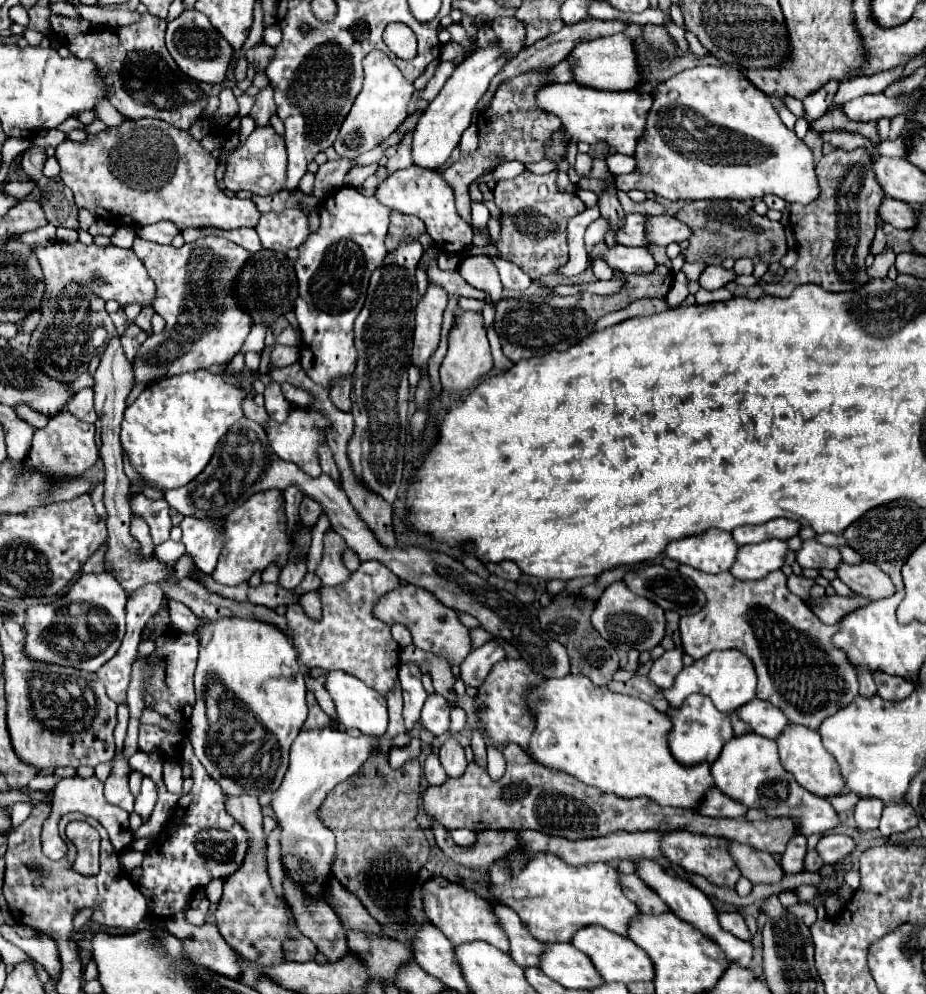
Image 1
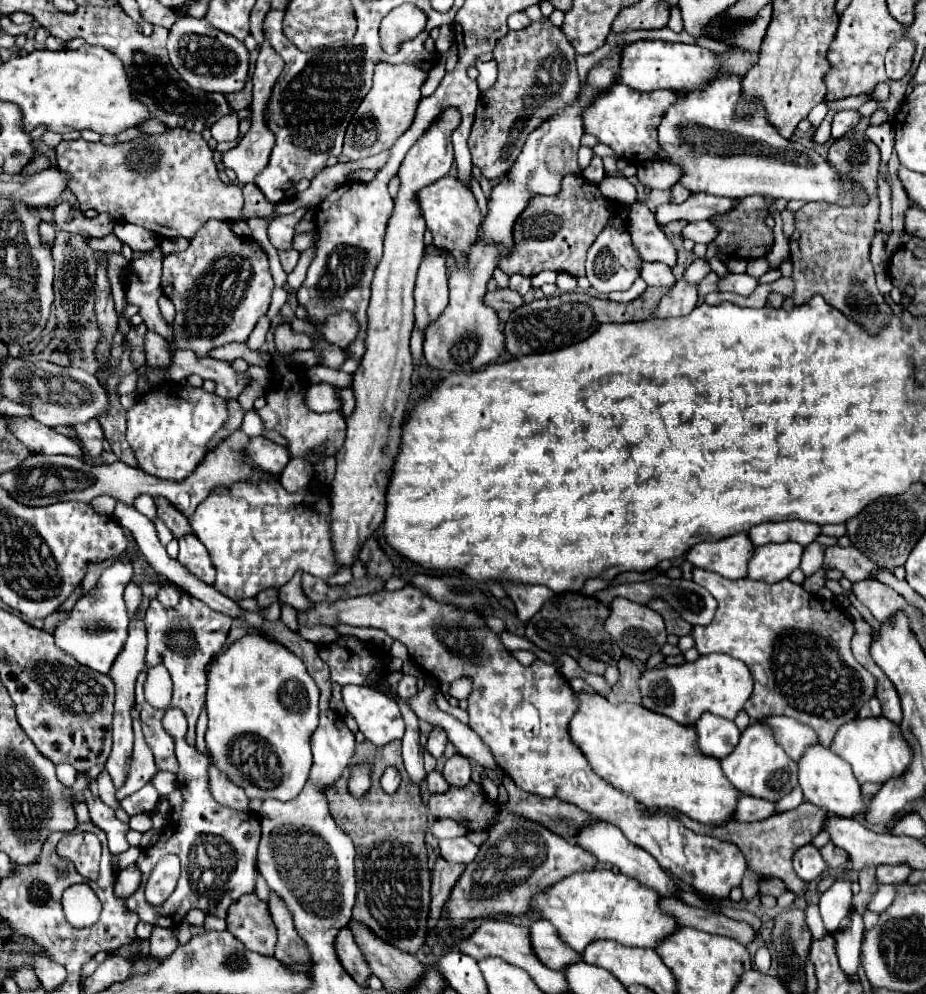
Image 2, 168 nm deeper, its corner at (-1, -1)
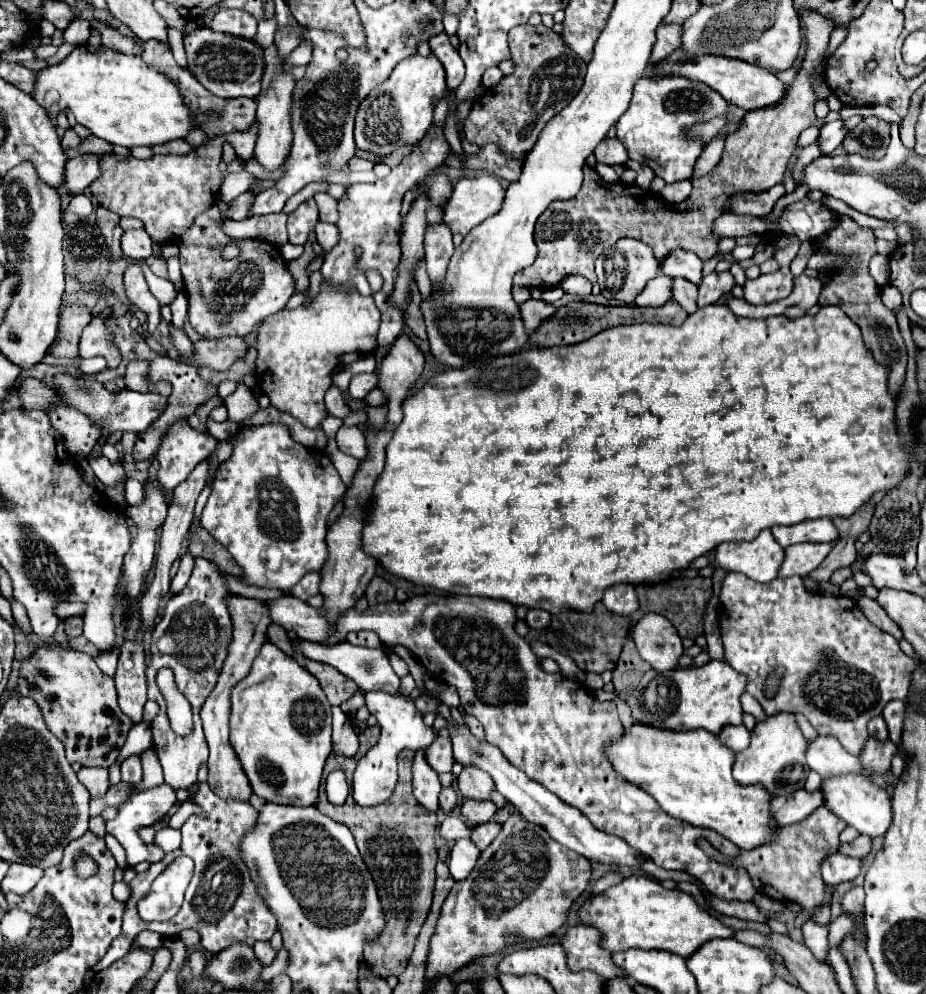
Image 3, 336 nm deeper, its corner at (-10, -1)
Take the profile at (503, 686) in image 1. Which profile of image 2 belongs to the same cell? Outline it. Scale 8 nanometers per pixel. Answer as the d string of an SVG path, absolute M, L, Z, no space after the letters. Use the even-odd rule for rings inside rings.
M414 585L400 591L374 591L362 597L338 599L332 603L314 603L308 611L298 611L298 623L306 627L340 623L352 627L374 627L386 631L392 639L406 645L412 661L442 683L460 677L472 679L472 693L468 695L470 727L492 749L496 763L514 783L540 797L556 797L572 803L598 821L616 825L630 843L648 851L658 865L692 885L696 891L726 899L732 887L738 887L746 861L738 847L730 843L698 835L682 825L678 817L652 815L632 795L614 789L598 777L582 751L572 743L568 723L574 717L578 703L568 681L544 661L530 667L520 665L502 645L500 637L492 633L482 615L474 609L460 609L452 603L438 603Z

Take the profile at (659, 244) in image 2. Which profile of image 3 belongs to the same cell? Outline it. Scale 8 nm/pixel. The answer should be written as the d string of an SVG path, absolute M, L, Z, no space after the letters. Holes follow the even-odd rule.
M673 251L673 255L663 259L661 263L661 271L665 275L683 277L695 285L701 281L701 267L701 259L691 251Z

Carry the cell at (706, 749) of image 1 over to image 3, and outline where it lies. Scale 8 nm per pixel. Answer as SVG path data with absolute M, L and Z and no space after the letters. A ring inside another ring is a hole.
M727 725L727 727L723 727L723 731L719 731L717 737L733 753L741 753L741 751L745 751L749 747L751 733L745 729L745 725Z

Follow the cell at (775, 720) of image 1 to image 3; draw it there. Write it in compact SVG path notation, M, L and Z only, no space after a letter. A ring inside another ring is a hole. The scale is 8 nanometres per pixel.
M817 735L807 743L807 763L821 777L861 773L861 763L857 757L847 753L833 735Z

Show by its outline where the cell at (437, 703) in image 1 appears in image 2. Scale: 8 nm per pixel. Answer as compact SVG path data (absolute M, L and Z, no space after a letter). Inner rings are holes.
M432 729L430 737L428 737L428 743L426 743L426 751L434 759L440 759L442 753L444 753L444 749L446 749L446 733L438 731L438 729Z

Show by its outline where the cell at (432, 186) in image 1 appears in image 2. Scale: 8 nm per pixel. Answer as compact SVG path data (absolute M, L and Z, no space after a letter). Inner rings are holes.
M446 175L438 183L432 183L426 191L422 191L422 195L418 195L418 203L422 207L426 227L432 231L434 245L438 249L464 251L464 247L470 247L470 241L474 241L474 235L482 223L482 215L480 215L480 207L476 203L476 197L462 181Z

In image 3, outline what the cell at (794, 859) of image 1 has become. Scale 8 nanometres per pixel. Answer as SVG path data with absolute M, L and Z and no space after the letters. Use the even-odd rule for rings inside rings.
M831 853L821 863L821 877L827 885L839 885L843 881L851 881L859 875L861 861L851 859L841 853Z

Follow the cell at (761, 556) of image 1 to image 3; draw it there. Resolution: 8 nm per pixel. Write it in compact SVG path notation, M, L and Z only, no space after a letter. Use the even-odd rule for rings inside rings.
M797 543L785 549L783 563L779 567L779 577L787 579L793 575L807 577L811 571L815 571L821 561L831 551L831 543Z

